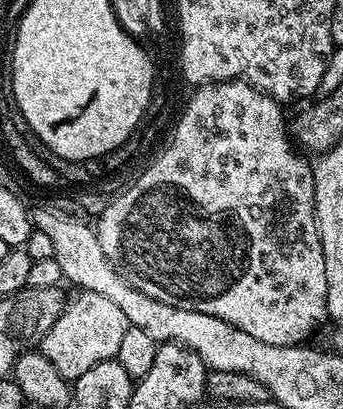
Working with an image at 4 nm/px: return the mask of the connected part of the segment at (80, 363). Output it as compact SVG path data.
M83 290L74 294L78 295L71 294L67 298L60 317L40 340L41 350L68 381L78 379L80 373L88 373L88 369L92 369L92 365L100 361L115 358L120 349L120 340L131 326L124 313L120 313L119 307L112 305L108 297L100 297L100 293Z

